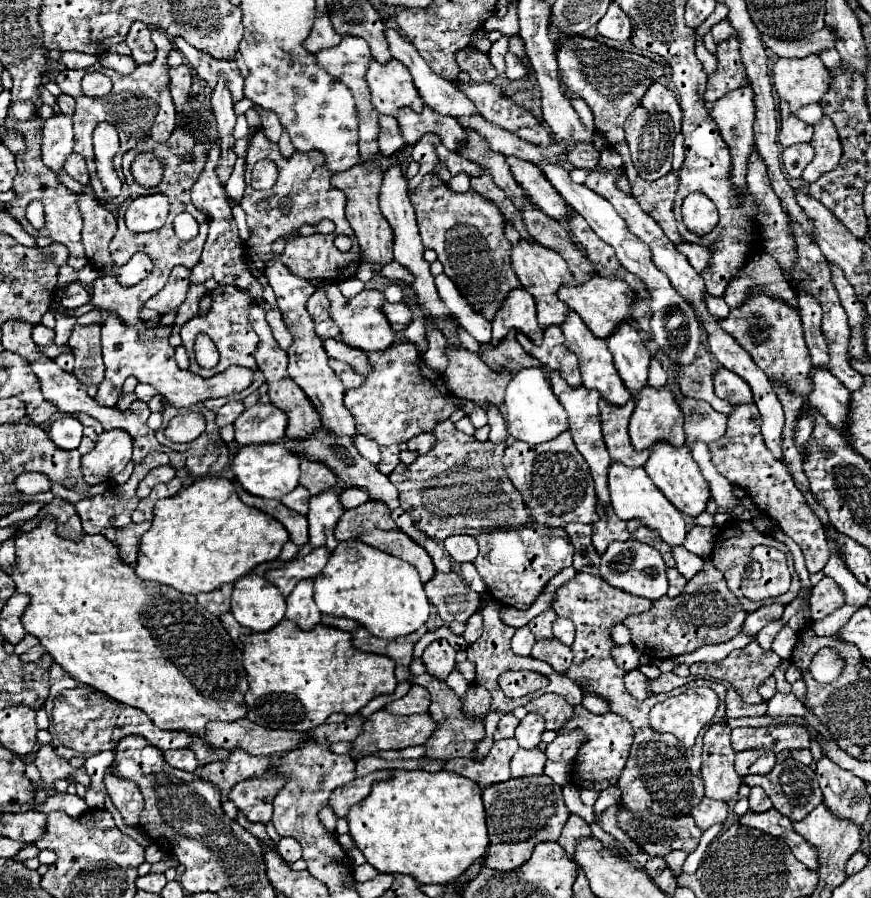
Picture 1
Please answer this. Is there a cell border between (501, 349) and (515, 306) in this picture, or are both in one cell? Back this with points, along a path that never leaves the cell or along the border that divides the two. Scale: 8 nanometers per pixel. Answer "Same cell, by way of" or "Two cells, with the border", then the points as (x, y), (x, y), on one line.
Two cells, with the border (492, 342), (493, 344), (503, 342), (505, 338), (509, 335), (509, 332), (512, 332), (513, 330), (515, 330), (516, 332)

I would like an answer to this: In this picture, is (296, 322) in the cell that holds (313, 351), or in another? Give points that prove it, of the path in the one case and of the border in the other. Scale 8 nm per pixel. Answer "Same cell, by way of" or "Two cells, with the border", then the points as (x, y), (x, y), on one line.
Same cell, by way of (308, 336)

